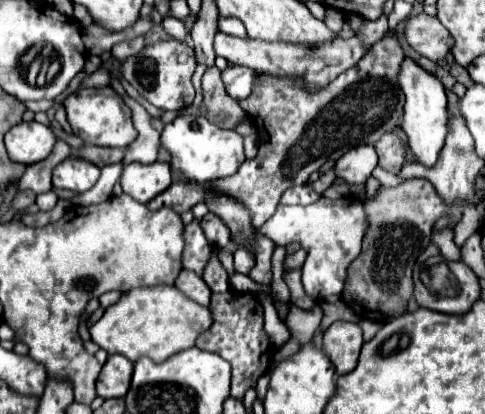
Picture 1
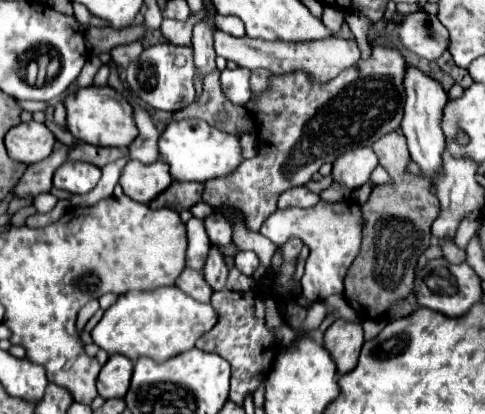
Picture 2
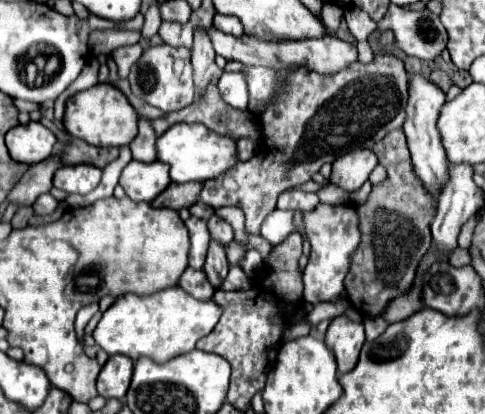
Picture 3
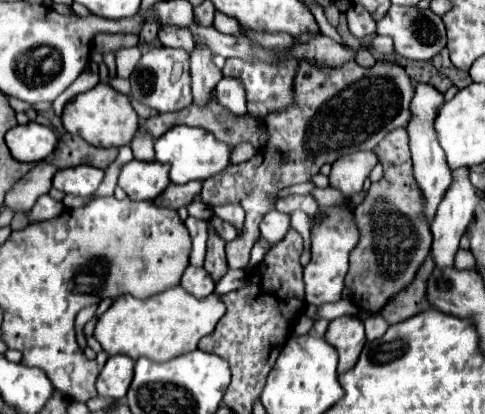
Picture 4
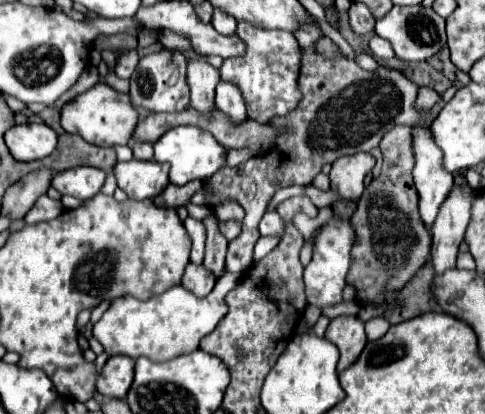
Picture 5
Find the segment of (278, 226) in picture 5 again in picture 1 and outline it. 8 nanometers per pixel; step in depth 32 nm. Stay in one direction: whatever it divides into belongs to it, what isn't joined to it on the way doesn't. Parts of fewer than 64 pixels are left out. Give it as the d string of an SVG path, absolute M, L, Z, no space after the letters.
M354 196L340 200L318 200L310 206L278 206L276 212L264 222L261 234L284 246L290 242L300 242L308 250L304 268L302 268L302 286L312 300L318 296L326 298L332 294L342 294L344 278L350 262L360 254L360 244L368 220L362 210L362 202Z

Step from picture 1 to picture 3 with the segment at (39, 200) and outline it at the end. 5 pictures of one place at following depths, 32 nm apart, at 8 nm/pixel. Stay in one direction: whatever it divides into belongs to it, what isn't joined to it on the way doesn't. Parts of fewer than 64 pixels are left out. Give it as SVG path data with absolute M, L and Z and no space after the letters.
M42 194L36 202L34 202L34 214L36 216L50 216L52 212L56 212L56 208L60 206L60 202L56 198L52 198L50 194Z

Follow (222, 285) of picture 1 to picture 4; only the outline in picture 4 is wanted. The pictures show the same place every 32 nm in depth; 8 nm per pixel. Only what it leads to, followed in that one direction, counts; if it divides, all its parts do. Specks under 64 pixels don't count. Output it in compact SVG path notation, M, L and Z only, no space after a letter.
M208 220L208 246L206 246L206 260L204 260L204 268L210 272L210 276L214 278L214 282L218 282L226 270L226 242L216 234L216 230L212 228L210 220Z

